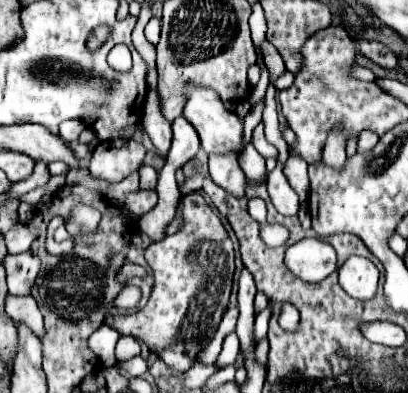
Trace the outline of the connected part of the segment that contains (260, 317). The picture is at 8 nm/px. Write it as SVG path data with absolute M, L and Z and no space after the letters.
M268 305L264 311L260 311L258 315L256 315L256 343L266 335L266 331L268 331L268 319L270 319L270 311L272 311L272 307Z

